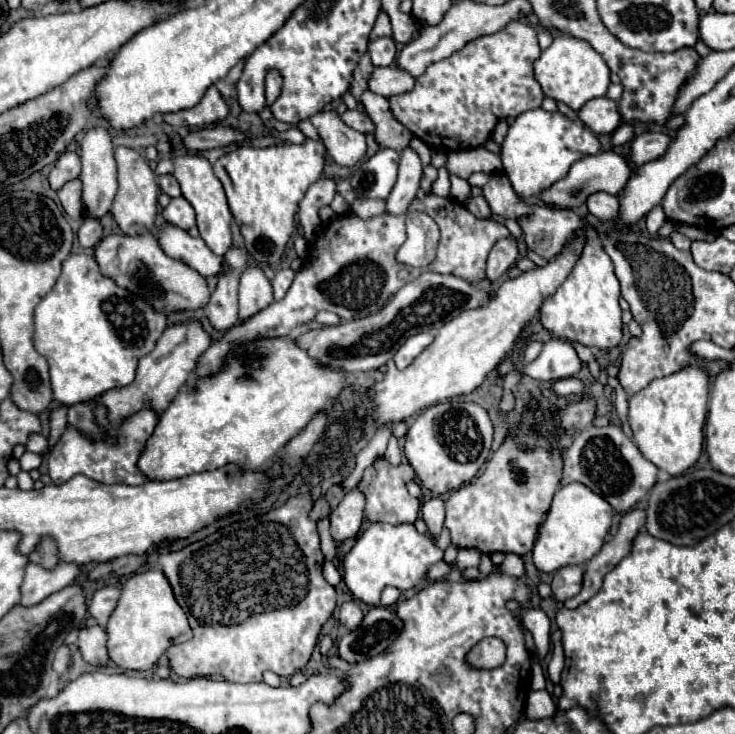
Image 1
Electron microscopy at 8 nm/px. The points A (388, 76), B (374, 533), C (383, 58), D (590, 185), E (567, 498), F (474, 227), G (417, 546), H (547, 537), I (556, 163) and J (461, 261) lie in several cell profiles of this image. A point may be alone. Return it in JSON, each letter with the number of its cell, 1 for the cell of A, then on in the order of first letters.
{"A":1,"B":2,"C":3,"D":4,"E":5,"F":6,"G":2,"H":5,"I":7,"J":6}

